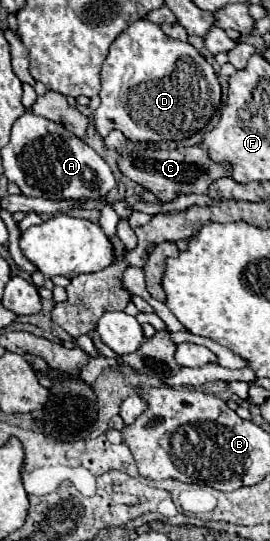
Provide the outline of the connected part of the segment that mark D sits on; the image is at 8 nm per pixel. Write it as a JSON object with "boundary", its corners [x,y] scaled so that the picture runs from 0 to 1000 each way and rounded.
{"boundary":[[[515,35],[485,43],[411,83],[396,109],[374,124],[374,194],[352,205],[352,235],[374,253],[441,238],[485,261],[663,261],[759,235],[819,190],[819,157],[789,124],[759,105],[693,76],[619,68],[589,46]]]}

